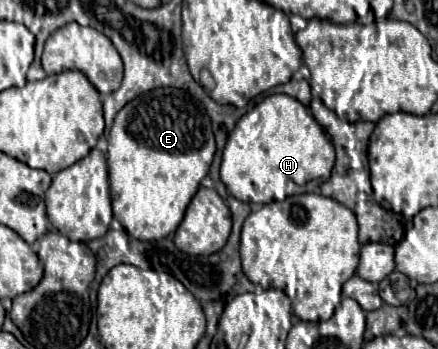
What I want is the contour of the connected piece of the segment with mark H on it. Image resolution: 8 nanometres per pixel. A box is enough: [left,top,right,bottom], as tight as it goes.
[220,95,334,203]

